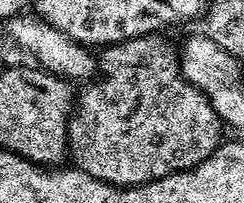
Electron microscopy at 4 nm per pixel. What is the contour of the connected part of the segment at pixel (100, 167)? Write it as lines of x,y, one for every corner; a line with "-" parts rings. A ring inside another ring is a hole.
160,34
139,36
105,47
99,53
98,60
106,60
108,55
114,56
114,62
124,62
126,58
136,62
138,68
134,72
134,85
130,90
130,96
134,94
136,102
126,120
122,114
122,122
118,122
116,130
104,130
116,132
112,136
106,136
106,140
102,140
100,136
96,136
98,140
94,140
92,136
88,138
88,132
84,130
80,134
80,126
84,124
82,118
69,119
68,150
71,159
76,159
74,164
79,171
108,184
149,184
152,180
161,180
202,163
221,143
222,123
218,114
211,108
207,97
182,78
177,49
172,49
164,38

